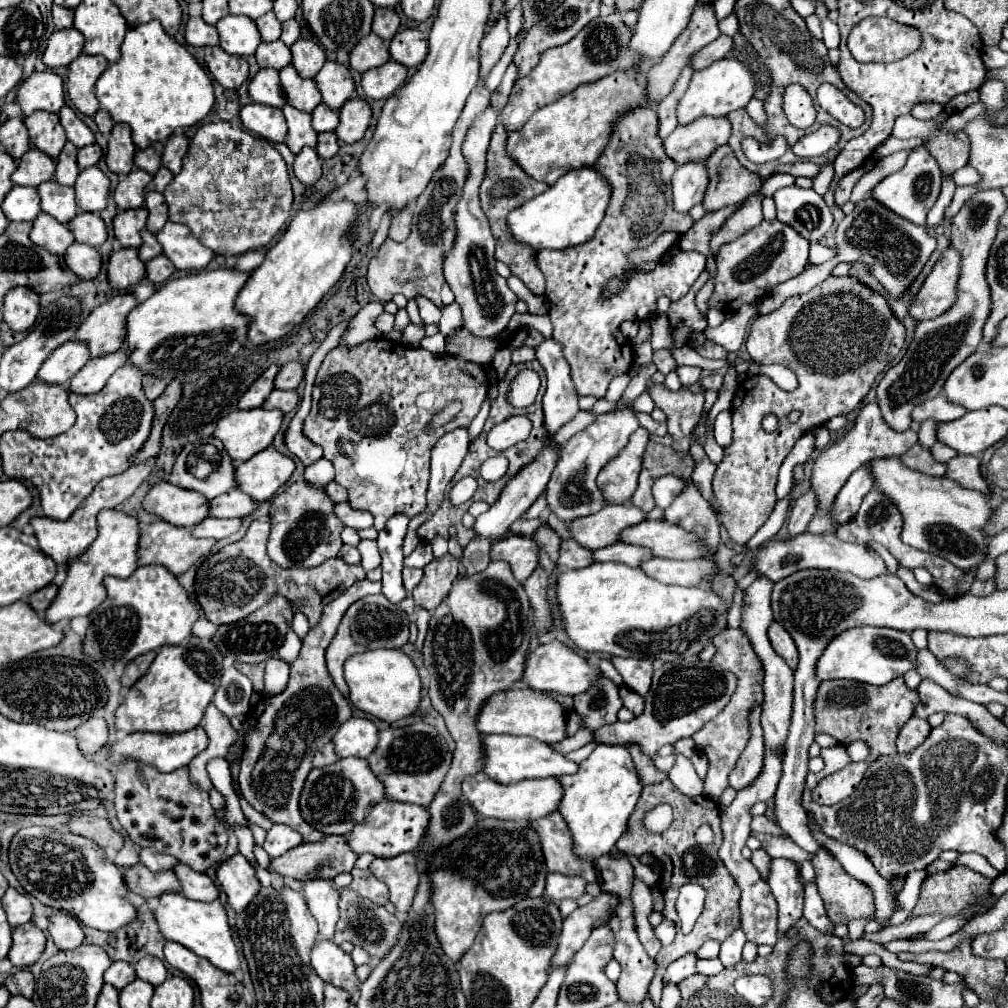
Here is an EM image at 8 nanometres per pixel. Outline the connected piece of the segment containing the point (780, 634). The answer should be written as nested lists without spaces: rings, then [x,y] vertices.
[[[775,621],[771,623],[771,629],[769,629],[769,641],[771,641],[775,653],[779,653],[791,669],[797,669],[797,661],[799,661],[797,647],[795,647],[791,635]]]

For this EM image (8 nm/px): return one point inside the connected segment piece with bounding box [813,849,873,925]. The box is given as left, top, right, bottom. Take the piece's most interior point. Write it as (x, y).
(845, 900)

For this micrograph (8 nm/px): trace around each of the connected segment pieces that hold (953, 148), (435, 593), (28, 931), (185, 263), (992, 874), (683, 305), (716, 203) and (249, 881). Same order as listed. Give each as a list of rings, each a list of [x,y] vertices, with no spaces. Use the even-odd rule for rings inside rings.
[[[901,115],[901,119],[895,121],[893,137],[923,139],[923,147],[927,147],[929,153],[937,159],[943,175],[951,177],[957,169],[967,165],[971,143],[965,131],[947,131],[943,125],[945,123],[933,119],[921,121],[913,115]]]
[[[443,555],[441,559],[431,561],[423,569],[421,583],[413,589],[413,599],[417,605],[433,611],[449,595],[453,581],[459,575],[459,561],[453,555]]]
[[[25,923],[15,927],[13,945],[7,957],[13,965],[27,967],[41,957],[43,949],[45,949],[45,935],[33,923]]]
[[[167,221],[155,237],[163,245],[163,253],[175,265],[175,269],[203,269],[213,257],[213,251],[203,247],[181,223]]]
[[[961,853],[954,865],[967,866],[975,871],[979,871],[981,875],[989,877],[989,879],[997,879],[1001,873],[989,864],[989,861],[977,853]]]
[[[703,271],[697,281],[693,283],[693,287],[689,289],[689,293],[679,299],[679,301],[673,301],[669,311],[667,311],[667,317],[671,321],[671,327],[673,329],[681,329],[681,327],[687,327],[687,329],[693,329],[693,331],[703,331],[707,327],[707,319],[699,313],[699,309],[695,307],[695,295],[697,291],[701,289],[701,285],[707,281],[709,273]]]
[[[729,145],[719,147],[707,159],[707,171],[711,179],[703,199],[703,205],[707,211],[715,211],[725,205],[739,203],[751,193],[759,191],[763,185],[763,177],[747,171],[737,161]]]
[[[237,853],[235,857],[231,857],[219,865],[217,879],[229,897],[229,905],[237,913],[245,911],[247,905],[261,891],[261,885],[259,885],[259,879],[257,879],[253,867],[247,863],[247,859],[241,853]]]

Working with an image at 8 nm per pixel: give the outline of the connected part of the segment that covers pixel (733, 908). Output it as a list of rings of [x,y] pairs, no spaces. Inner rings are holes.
[[[665,779],[661,783],[655,783],[655,785],[647,785],[643,789],[639,805],[635,807],[635,815],[631,815],[627,831],[617,841],[617,849],[627,853],[627,855],[639,855],[643,851],[649,851],[649,853],[655,855],[655,859],[661,865],[659,889],[661,889],[663,897],[677,897],[677,889],[687,885],[687,883],[697,883],[697,885],[705,887],[705,891],[707,891],[705,909],[699,915],[693,931],[689,935],[677,935],[675,941],[669,947],[663,947],[661,953],[655,957],[655,961],[661,969],[665,969],[669,963],[683,957],[685,953],[695,953],[709,939],[715,939],[715,941],[723,943],[735,929],[739,929],[739,885],[735,883],[735,879],[731,877],[731,873],[727,871],[727,867],[723,865],[723,861],[717,855],[719,841],[721,841],[721,829],[719,829],[719,807],[717,807],[717,803],[713,803],[705,795],[687,797],[669,779]],[[661,803],[671,805],[673,823],[663,833],[647,831],[643,827],[643,819],[653,807],[657,807]],[[703,823],[707,823],[713,829],[715,841],[711,845],[699,845],[697,839],[695,839],[695,831]]]

